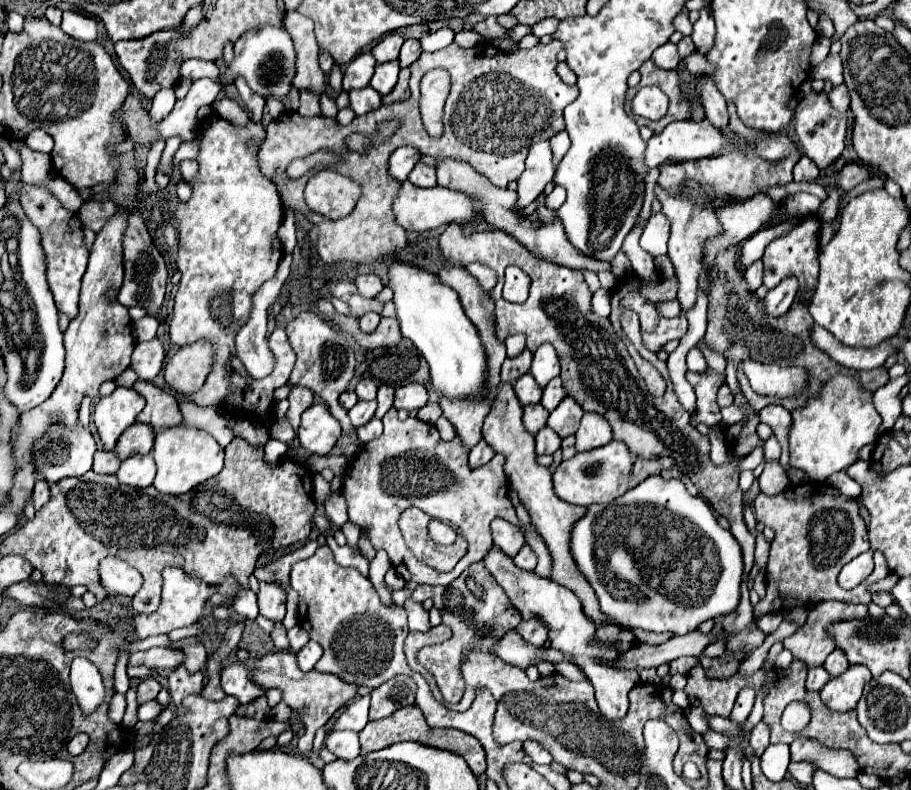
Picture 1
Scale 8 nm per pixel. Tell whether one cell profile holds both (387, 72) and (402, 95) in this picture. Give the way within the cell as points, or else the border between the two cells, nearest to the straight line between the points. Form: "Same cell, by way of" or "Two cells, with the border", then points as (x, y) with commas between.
Two cells, with the border (382, 96), (387, 95), (394, 89), (398, 82), (401, 68)

